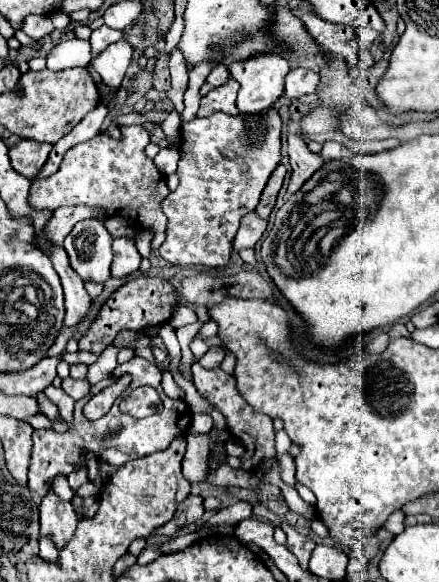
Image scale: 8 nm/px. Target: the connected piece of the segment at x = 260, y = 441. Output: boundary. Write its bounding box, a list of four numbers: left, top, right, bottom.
[191,362,275,470]

